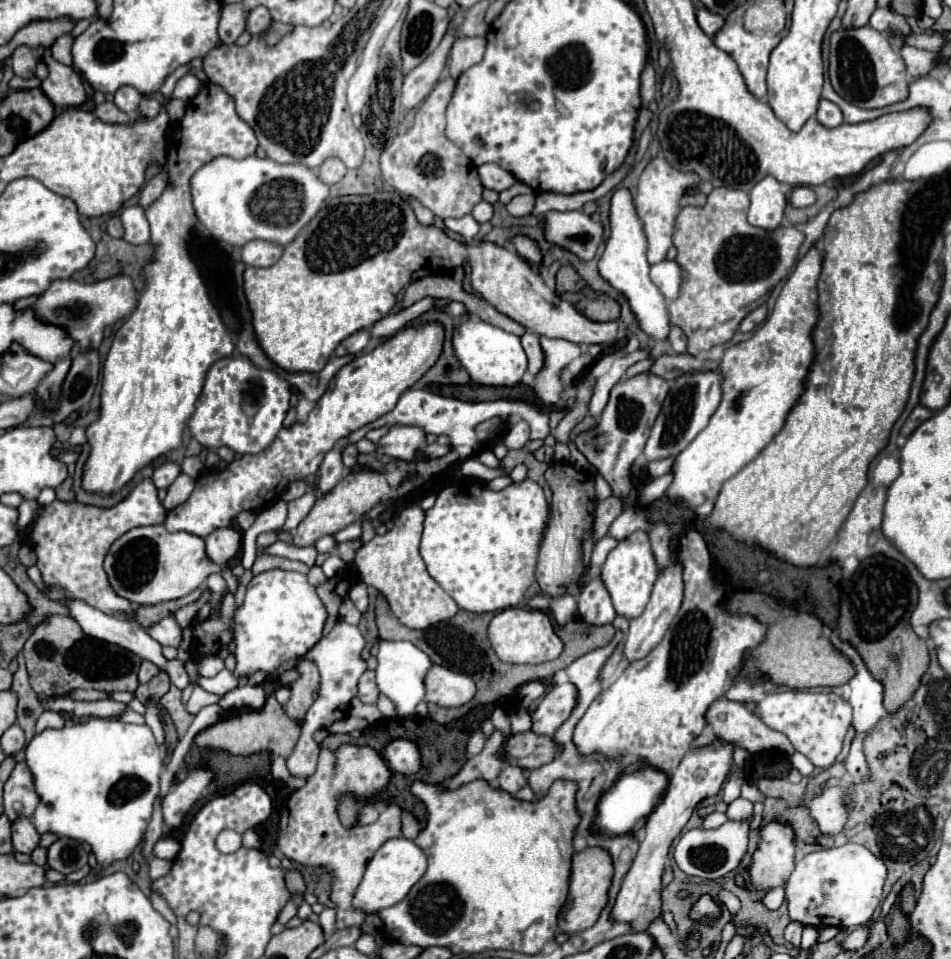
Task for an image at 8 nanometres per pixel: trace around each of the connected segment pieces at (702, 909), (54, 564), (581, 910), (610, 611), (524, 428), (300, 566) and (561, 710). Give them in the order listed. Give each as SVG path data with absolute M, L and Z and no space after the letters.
M703 895L703 897L693 905L693 909L691 909L691 919L695 919L695 921L705 921L707 917L717 917L719 913L721 913L719 903L717 903L713 897Z
M143 479L127 499L111 509L63 501L53 501L51 505L43 507L43 513L31 531L31 549L37 553L37 567L47 585L61 585L69 597L83 599L107 615L119 615L127 619L133 609L129 601L117 597L113 589L109 589L103 571L105 553L109 551L109 545L127 529L141 525L161 525L165 517L167 511L157 497L157 487L151 479Z
M587 847L581 853L575 853L571 859L571 881L569 881L569 897L567 897L567 907L565 907L565 915L563 921L559 923L559 929L563 933L579 933L589 929L601 909L607 905L607 889L611 885L611 877L613 877L613 863L609 853L605 853L605 849L599 847Z
M599 577L593 579L591 583L587 583L585 589L579 593L579 613L581 613L583 621L589 625L613 623L615 609L613 609L611 597Z
M525 421L515 423L505 437L507 449L521 449L527 441L529 441L529 425Z
M257 555L251 571L253 575L259 575L263 571L269 571L269 569L289 569L289 571L299 571L299 573L309 573L309 567L301 561L291 561L291 559L285 559L285 557L273 557L273 555Z
M558 671L553 677L553 689L543 697L543 701L537 705L537 709L531 715L533 731L537 735L553 735L559 725L569 717L575 705L577 689L569 685L565 671Z

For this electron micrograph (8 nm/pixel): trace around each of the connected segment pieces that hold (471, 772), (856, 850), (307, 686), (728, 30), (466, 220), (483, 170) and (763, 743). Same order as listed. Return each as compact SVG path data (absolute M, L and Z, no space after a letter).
M495 731L487 739L483 751L479 755L471 757L461 767L461 771L445 783L445 789L457 789L457 787L467 785L467 783L477 781L477 779L483 779L483 781L487 781L487 783L493 785L497 781L501 769L503 769L501 761L497 761L497 745L501 745L501 741L507 741L507 737L503 737L499 731Z
M857 843L815 851L797 861L787 879L787 903L791 921L807 927L857 927L867 925L881 905L883 883L887 879L885 861Z
M307 659L297 663L297 671L299 679L291 687L291 701L285 705L285 713L301 723L305 719L305 713L313 705L315 691L319 689L319 671L317 665Z
M741 5L741 7L737 7L735 11L731 11L729 15L727 15L727 19L725 19L725 25L715 33L715 37L713 37L713 43L721 49L721 51L725 51L727 55L731 55L731 59L739 65L739 71L741 71L741 75L743 75L743 79L745 79L745 85L747 85L747 89L757 97L757 99L765 99L765 93L767 93L767 89L765 89L765 69L767 69L767 65L769 65L769 53L773 51L773 45L777 45L777 41L781 41L781 37L785 35L785 31L783 33L773 33L773 35L755 35L755 33L749 33L745 27L743 27L743 13L745 13L745 5Z
M465 215L461 219L443 219L443 225L447 229L459 233L465 241L471 241L479 233L479 223L471 215Z
M495 163L481 165L479 167L479 179L481 179L485 189L493 189L497 193L509 189L515 183L515 177L509 171L505 171L499 165L495 165Z
M717 699L709 705L709 709L705 713L705 719L707 719L707 725L711 727L715 739L719 739L723 743L729 743L733 747L743 747L749 753L757 753L757 751L763 751L763 749L779 749L787 755L793 755L793 751L795 751L791 741L783 733L777 733L777 731L769 729L767 725L761 725L761 719L753 711L749 711L743 703Z

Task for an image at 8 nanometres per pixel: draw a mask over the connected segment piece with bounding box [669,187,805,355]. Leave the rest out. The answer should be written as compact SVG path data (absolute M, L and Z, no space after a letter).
M717 187L709 193L705 207L683 207L677 217L673 245L679 251L677 263L685 269L685 281L681 285L681 295L669 303L669 313L671 323L687 333L687 351L691 355L699 355L701 351L709 351L715 345L731 341L743 317L747 317L759 305L757 301L787 277L797 261L799 247L805 239L803 231L797 227L777 227L773 231L753 227L747 221L747 203L749 195L745 191Z

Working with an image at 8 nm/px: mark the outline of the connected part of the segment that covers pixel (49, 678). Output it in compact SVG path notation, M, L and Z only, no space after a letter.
M51 615L37 625L23 645L23 655L29 671L29 683L35 693L49 697L69 695L73 689L97 689L97 691L135 691L137 669L141 659L127 649L87 637L77 621L65 615Z

